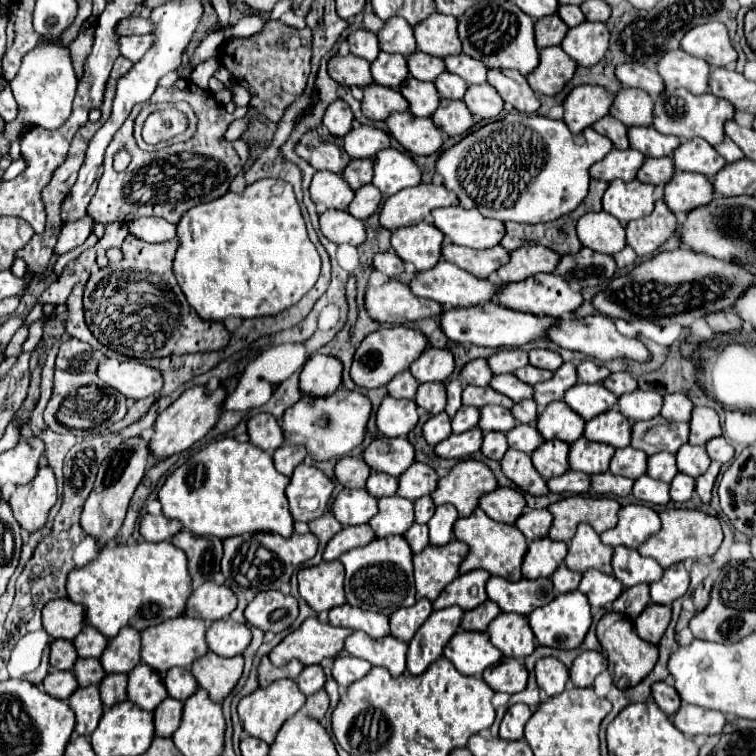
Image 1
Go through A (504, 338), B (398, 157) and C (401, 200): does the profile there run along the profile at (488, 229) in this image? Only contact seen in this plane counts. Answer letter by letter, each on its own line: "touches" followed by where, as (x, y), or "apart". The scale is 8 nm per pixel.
A: apart
B: apart
C: touches (441, 206)

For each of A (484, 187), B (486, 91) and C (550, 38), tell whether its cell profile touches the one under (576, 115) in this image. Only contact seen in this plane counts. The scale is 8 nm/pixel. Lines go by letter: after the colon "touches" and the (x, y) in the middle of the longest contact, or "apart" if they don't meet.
A: touches (571, 131)
B: apart
C: apart

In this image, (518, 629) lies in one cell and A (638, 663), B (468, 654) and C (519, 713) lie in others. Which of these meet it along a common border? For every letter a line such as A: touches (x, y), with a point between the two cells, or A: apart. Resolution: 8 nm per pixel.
A: apart
B: touches (492, 643)
C: apart

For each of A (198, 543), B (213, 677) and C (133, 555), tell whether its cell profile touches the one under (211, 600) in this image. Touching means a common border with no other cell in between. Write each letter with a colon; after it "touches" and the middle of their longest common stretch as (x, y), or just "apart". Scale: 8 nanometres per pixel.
A: touches (202, 583)
B: apart
C: touches (186, 600)

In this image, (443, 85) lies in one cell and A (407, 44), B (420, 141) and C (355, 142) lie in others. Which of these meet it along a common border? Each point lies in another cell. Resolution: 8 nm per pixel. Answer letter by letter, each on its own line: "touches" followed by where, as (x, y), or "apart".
A: apart
B: apart
C: apart

